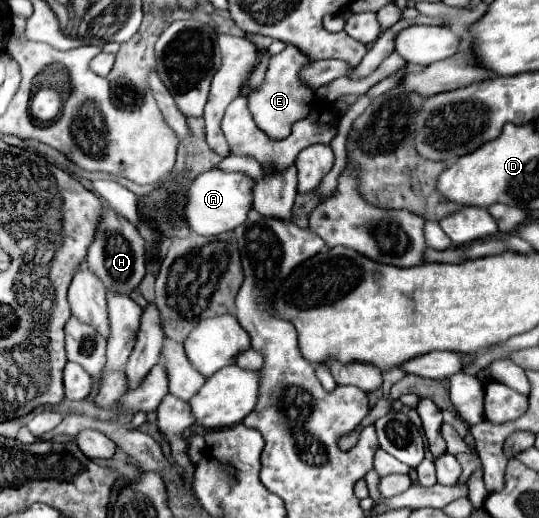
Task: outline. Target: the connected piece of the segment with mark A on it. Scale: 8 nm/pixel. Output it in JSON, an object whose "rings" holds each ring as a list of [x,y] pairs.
{"rings":[[[219,168],[207,170],[199,174],[191,182],[191,188],[185,194],[183,220],[191,228],[191,232],[201,236],[217,236],[221,232],[229,232],[235,226],[243,224],[247,218],[247,210],[253,204],[253,178],[239,172],[223,172]]]}

